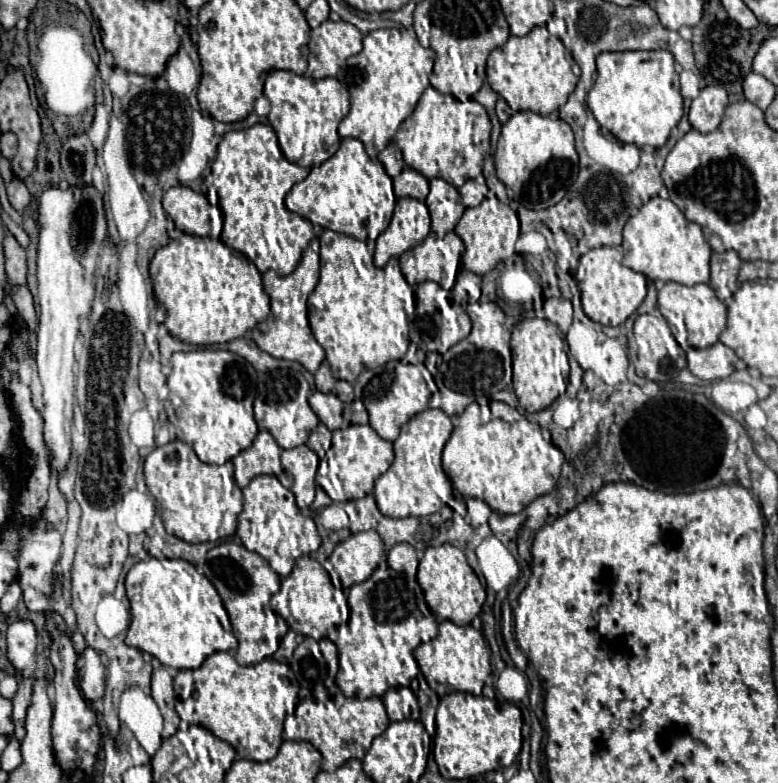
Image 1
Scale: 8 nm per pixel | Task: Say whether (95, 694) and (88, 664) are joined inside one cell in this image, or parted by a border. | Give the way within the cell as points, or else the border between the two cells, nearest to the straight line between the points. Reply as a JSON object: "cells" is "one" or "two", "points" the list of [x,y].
{"cells":"one","points":[[93,694]]}

